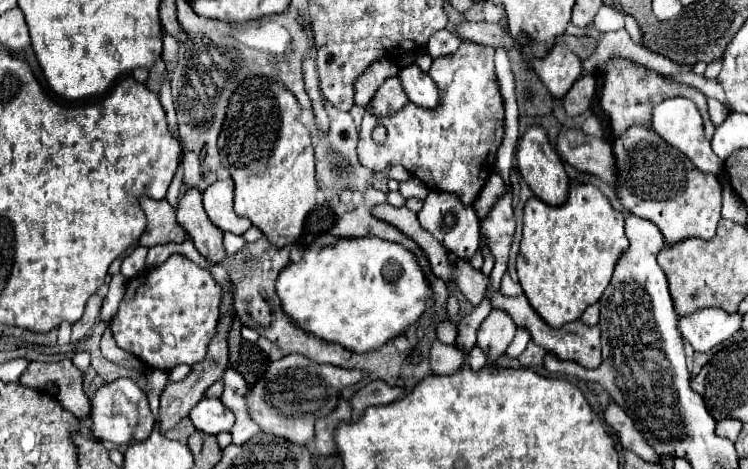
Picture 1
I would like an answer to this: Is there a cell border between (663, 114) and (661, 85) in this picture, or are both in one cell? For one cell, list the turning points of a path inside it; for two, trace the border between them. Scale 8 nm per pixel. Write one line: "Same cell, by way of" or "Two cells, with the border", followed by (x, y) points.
Two cells, with the border (652, 128), (654, 107), (657, 107), (666, 99), (684, 96), (690, 98), (700, 110), (706, 139), (711, 141)

